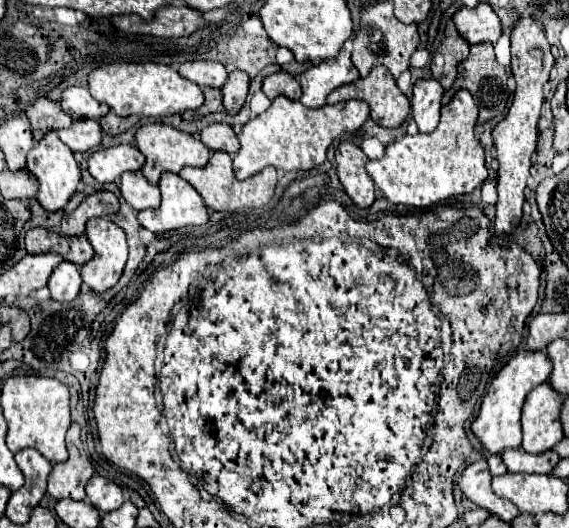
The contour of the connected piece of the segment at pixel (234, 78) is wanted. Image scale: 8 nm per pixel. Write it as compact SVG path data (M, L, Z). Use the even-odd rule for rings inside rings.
M231 71L221 93L223 93L223 105L229 113L237 113L247 97L249 91L249 77L245 71Z

